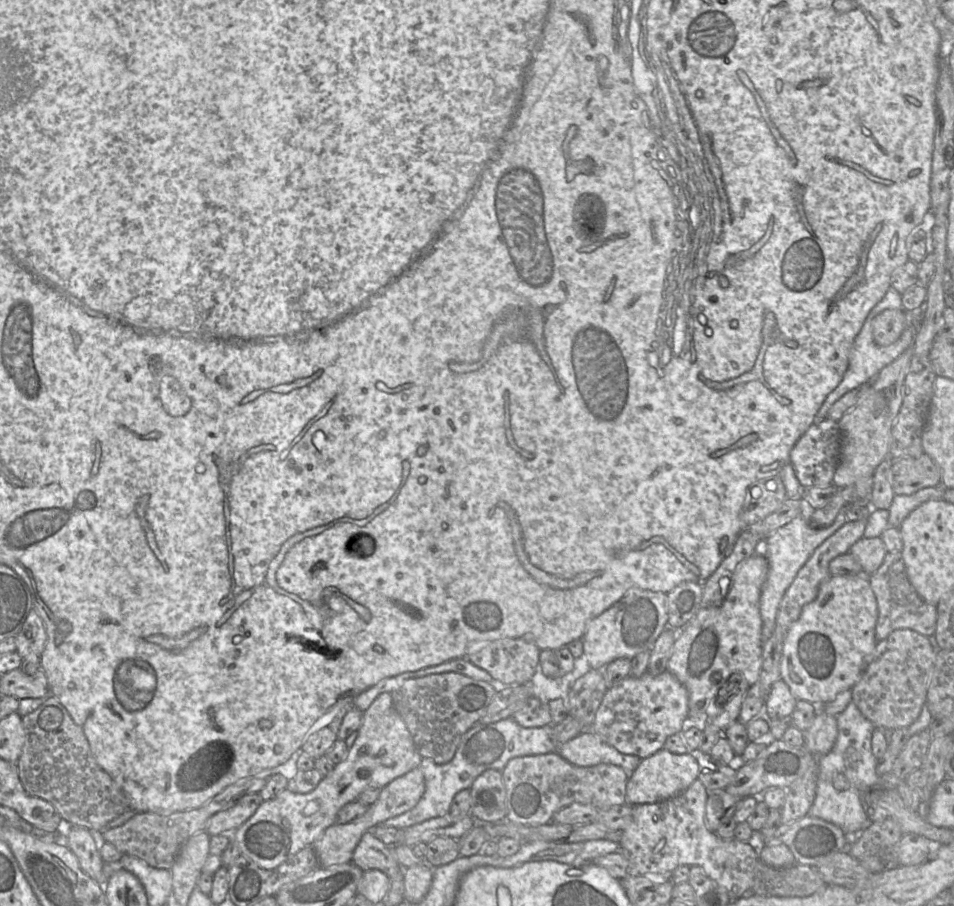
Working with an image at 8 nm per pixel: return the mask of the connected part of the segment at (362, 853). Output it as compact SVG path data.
M366 831L353 852L352 863L363 871L380 870L391 878L401 867L392 854L391 847Z

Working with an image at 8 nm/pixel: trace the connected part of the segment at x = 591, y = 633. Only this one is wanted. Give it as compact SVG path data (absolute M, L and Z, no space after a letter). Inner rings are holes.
M632 588L618 602L587 623L581 638L585 662L592 670L603 670L616 659L632 660L644 651L651 651L666 628L668 628L667 593Z

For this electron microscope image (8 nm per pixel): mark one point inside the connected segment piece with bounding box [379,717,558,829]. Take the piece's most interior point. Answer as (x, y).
(484, 746)

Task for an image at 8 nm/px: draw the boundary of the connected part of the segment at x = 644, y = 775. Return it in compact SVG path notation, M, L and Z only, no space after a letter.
M661 749L641 759L638 767L630 774L626 786L626 804L636 806L669 799L689 788L698 779L698 774L698 761L691 753L674 754Z

